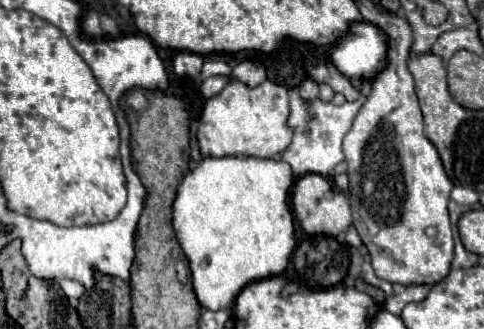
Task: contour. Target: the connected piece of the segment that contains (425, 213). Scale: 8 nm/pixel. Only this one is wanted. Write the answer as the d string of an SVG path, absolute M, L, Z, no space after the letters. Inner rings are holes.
M404 24L404 28L390 28L388 32L388 66L386 70L382 70L374 80L372 80L372 92L366 98L364 106L360 108L350 132L344 138L344 156L348 162L348 178L350 178L350 208L352 208L352 216L354 216L354 226L362 238L362 242L366 244L368 252L370 252L370 260L372 260L372 268L376 270L376 274L388 282L400 282L400 284L436 284L440 282L448 272L450 272L450 262L454 256L454 242L452 242L452 230L450 230L450 218L448 218L448 200L450 200L450 190L452 190L452 182L446 178L446 172L442 168L440 156L436 146L432 146L432 142L424 136L424 120L422 120L422 112L420 112L420 104L414 92L414 80L412 74L408 72L408 50L412 44L412 34L408 30L408 26ZM430 226L430 236L426 236L426 228Z

